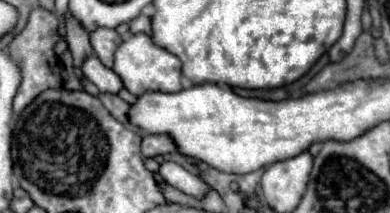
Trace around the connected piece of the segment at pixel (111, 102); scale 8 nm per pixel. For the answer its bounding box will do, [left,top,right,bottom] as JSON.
[98,93,128,125]

